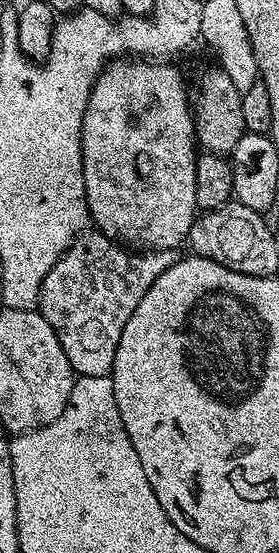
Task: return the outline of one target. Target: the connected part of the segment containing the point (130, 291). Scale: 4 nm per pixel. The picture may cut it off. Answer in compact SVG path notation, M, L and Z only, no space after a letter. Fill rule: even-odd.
M83 232L52 264L42 281L36 309L52 324L75 375L107 376L113 371L124 324L136 312L136 304L144 300L144 292L179 257L178 250L135 252L103 234Z

